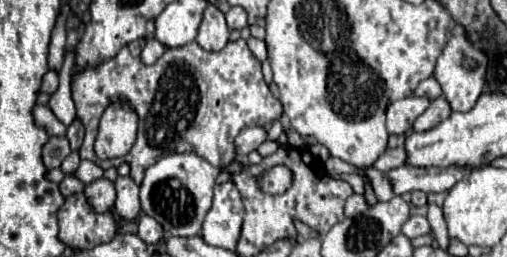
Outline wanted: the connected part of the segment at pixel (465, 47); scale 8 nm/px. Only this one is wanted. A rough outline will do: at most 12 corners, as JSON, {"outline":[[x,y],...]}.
{"outline":[[460,25],[434,77],[452,111],[470,111],[484,93],[488,57]]}

